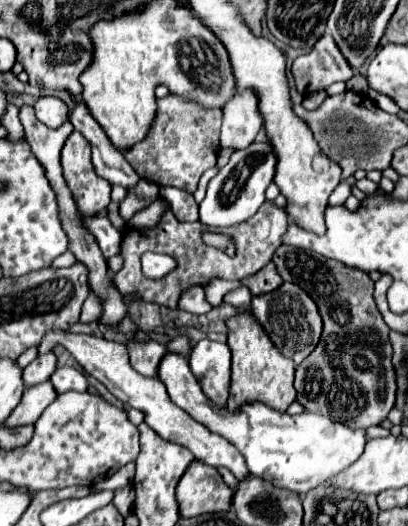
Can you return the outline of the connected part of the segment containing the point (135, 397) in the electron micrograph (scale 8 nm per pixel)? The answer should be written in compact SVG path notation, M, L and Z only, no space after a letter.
M48 330L44 336L44 342L40 344L40 352L50 352L56 346L64 346L76 358L76 362L84 368L84 372L88 372L90 376L100 380L118 400L122 400L130 408L140 410L146 418L146 424L152 430L156 430L164 440L178 442L178 444L186 446L196 456L198 462L204 462L208 466L226 466L240 480L242 480L242 476L248 474L242 454L230 440L210 432L204 424L186 416L186 412L182 412L182 408L178 408L176 404L170 404L170 396L166 396L166 388L162 388L160 380L142 376L142 374L134 372L134 368L130 368L124 344L118 344L118 342L112 342L106 338L96 338L90 334L72 334L72 332L64 332L64 330L50 332Z

